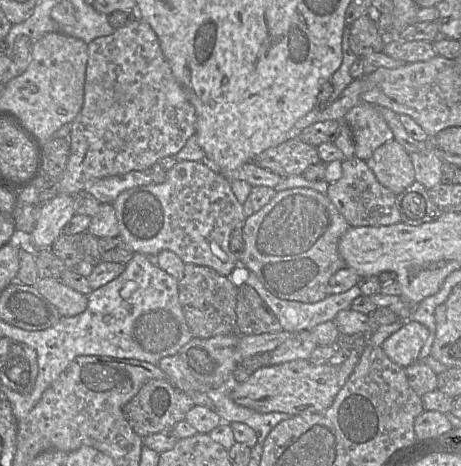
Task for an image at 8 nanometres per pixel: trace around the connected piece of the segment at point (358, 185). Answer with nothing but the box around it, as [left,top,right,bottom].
[326,157,401,227]

